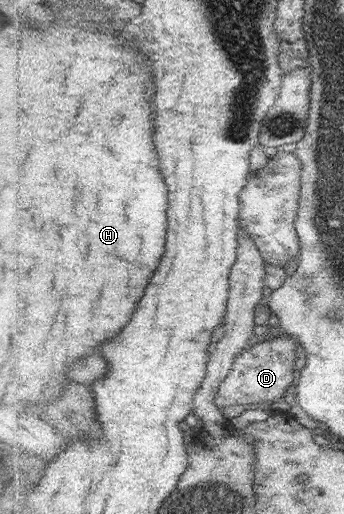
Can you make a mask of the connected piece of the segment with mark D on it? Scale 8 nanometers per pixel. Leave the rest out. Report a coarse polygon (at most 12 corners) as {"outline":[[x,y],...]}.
{"outline":[[283,335],[239,354],[217,404],[281,402],[299,346]]}

